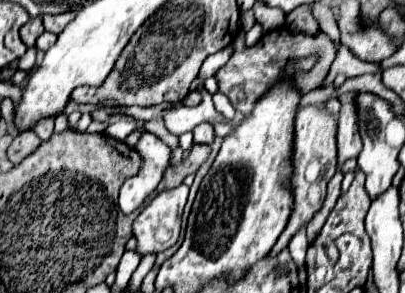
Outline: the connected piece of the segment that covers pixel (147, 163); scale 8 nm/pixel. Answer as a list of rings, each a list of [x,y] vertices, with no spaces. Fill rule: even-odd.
[[[144,133],[136,151],[142,157],[142,169],[136,177],[126,179],[120,189],[120,209],[132,213],[142,205],[142,201],[156,189],[162,179],[164,169],[170,165],[170,147],[158,137]]]

